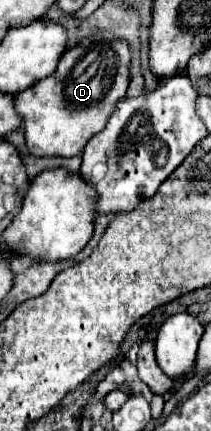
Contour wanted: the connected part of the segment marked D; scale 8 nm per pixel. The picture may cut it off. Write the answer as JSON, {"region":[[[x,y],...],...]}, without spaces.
{"region":[[[96,31],[68,49],[58,69],[16,95],[16,111],[24,117],[26,143],[38,157],[74,157],[110,119],[130,83],[130,45],[110,31]]]}

